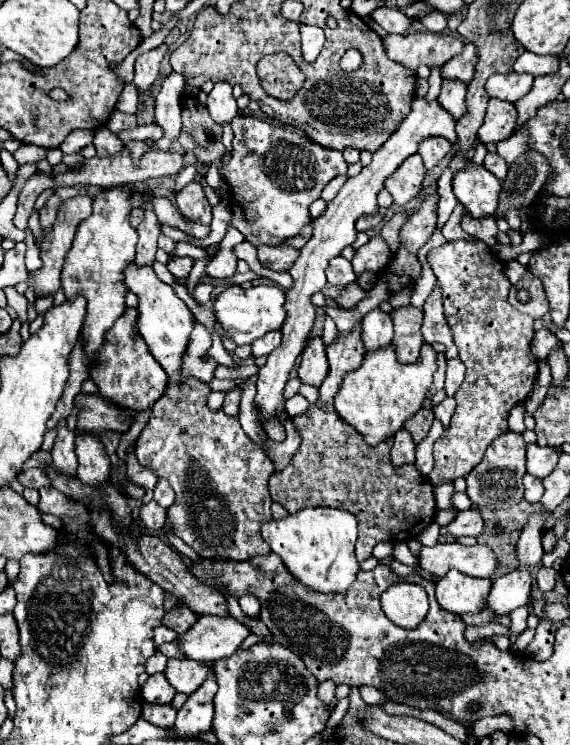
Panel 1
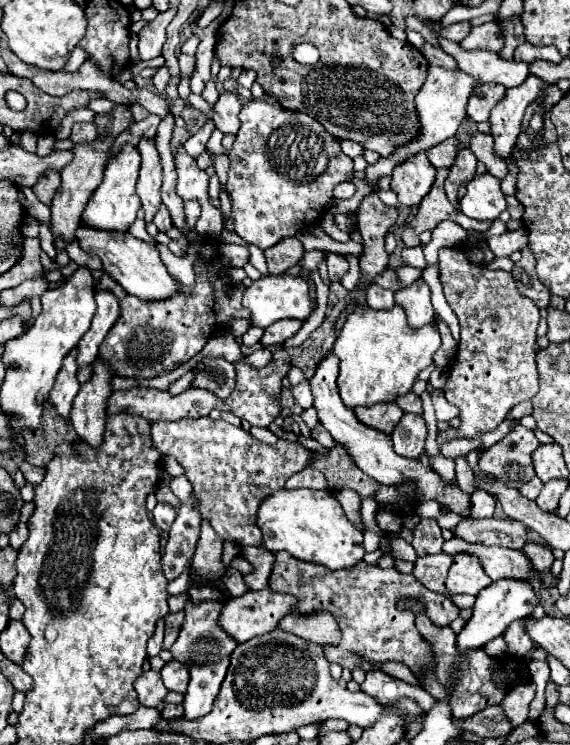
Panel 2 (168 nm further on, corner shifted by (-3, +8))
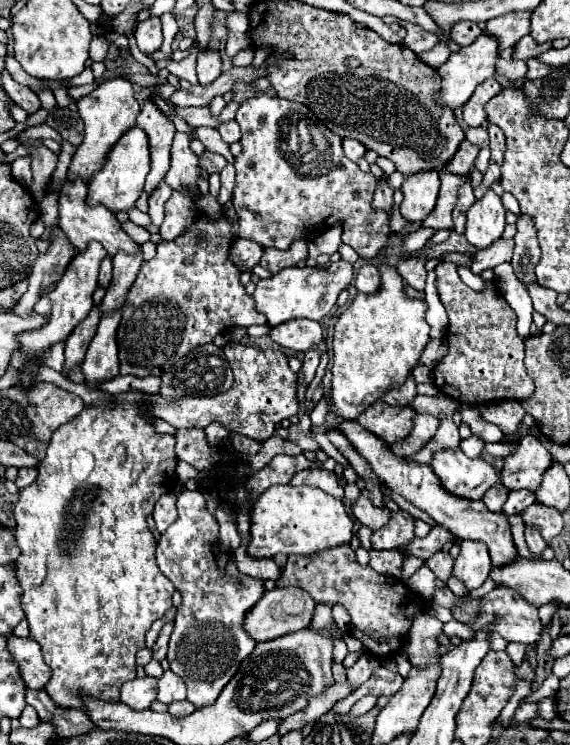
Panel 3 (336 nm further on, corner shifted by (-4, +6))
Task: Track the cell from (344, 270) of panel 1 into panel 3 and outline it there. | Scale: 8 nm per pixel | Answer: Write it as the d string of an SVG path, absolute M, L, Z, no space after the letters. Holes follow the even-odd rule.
M345 260L333 262L333 269L329 270L319 266L315 268L291 266L273 274L267 280L259 280L253 298L257 302L257 310L261 310L267 316L267 322L271 326L277 326L293 318L309 318L319 322L331 312L337 296L341 294L341 290L345 290L351 284L351 280L353 280L353 266Z

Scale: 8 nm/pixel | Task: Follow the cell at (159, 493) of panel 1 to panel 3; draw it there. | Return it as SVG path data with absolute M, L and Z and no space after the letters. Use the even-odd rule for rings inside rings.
M183 490L175 494L179 518L157 542L159 570L183 596L175 616L167 660L171 670L183 678L187 700L197 708L203 708L219 698L223 686L235 676L239 664L257 646L257 642L245 632L243 618L265 594L265 586L261 580L239 572L235 566L235 554L221 546L217 520L207 510L203 494L199 490Z

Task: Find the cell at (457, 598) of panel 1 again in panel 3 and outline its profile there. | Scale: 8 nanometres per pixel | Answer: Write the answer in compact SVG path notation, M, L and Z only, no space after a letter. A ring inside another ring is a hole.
M463 540L461 552L453 566L453 574L461 578L461 582L465 582L469 590L475 590L485 582L489 572L491 572L491 558L485 542Z

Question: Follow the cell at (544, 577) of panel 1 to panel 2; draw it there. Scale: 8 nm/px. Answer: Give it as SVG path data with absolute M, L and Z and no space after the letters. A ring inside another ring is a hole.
M528 542L524 546L526 554L530 556L530 560L534 562L534 568L544 574L552 568L552 562L554 562L554 556L552 556L552 550L548 546L542 546L542 544L534 544L534 542Z

